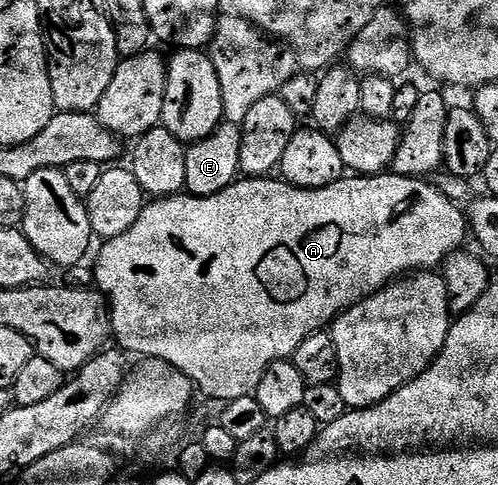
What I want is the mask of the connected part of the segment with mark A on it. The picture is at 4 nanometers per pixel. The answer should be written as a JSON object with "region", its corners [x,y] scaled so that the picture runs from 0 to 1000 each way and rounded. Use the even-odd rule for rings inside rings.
{"region":[[[787,355],[695,363],[645,392],[604,392],[598,384],[582,384],[578,375],[548,363],[492,363],[432,404],[394,408],[390,400],[361,396],[345,406],[317,406],[301,414],[255,478],[217,493],[205,505],[211,509],[195,524],[191,590],[219,625],[223,689],[231,705],[235,697],[233,711],[245,724],[261,732],[285,730],[281,736],[291,742],[333,746],[382,779],[402,810],[406,804],[438,833],[454,833],[480,819],[506,814],[542,751],[586,740],[592,718],[600,718],[616,693],[651,682],[675,660],[679,647],[703,639],[713,627],[823,561],[876,559],[900,524],[936,505],[934,482],[938,491],[936,435],[920,419],[898,412],[898,404],[890,404],[890,396],[871,388],[851,365],[813,365]]]}

